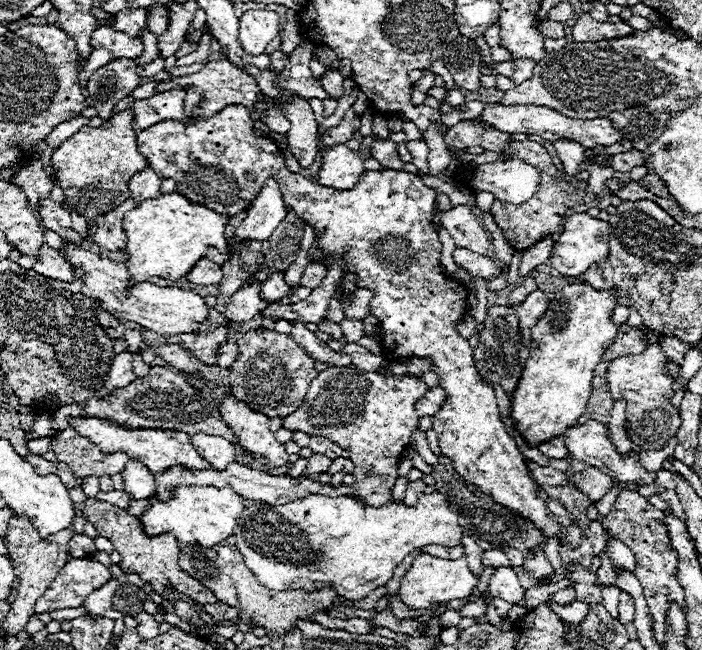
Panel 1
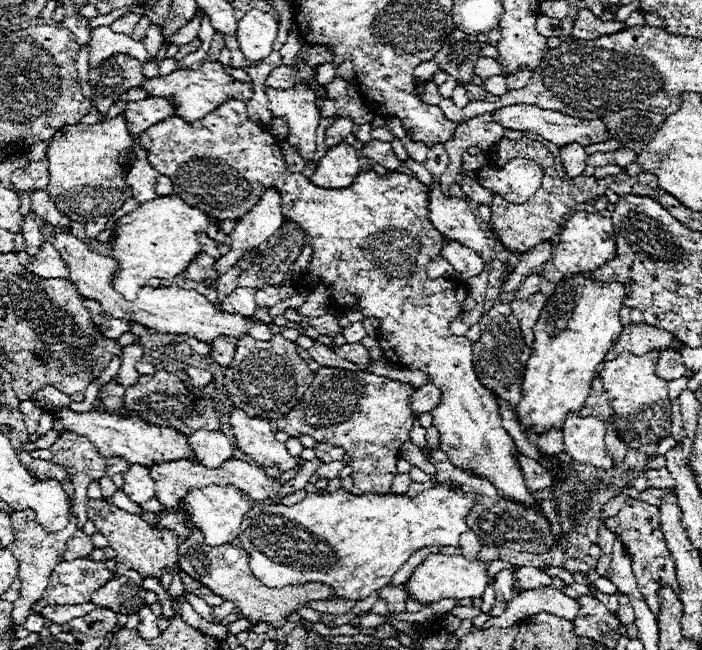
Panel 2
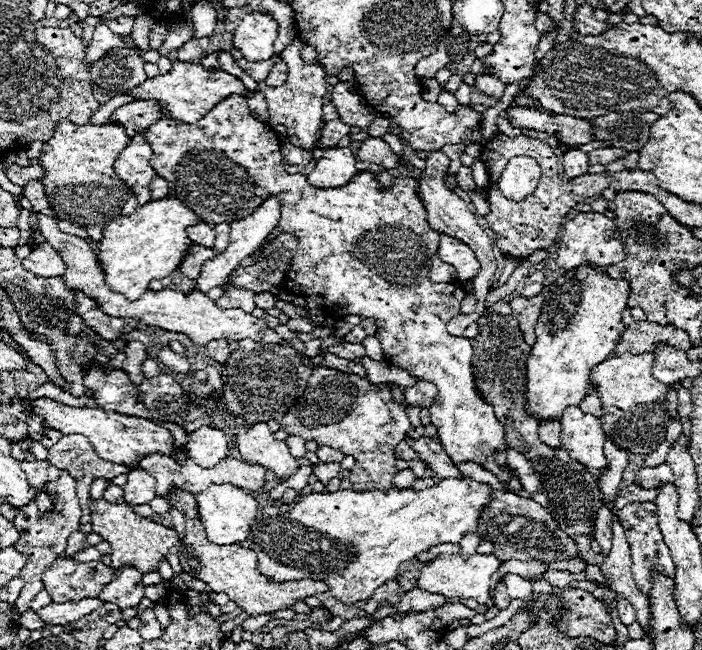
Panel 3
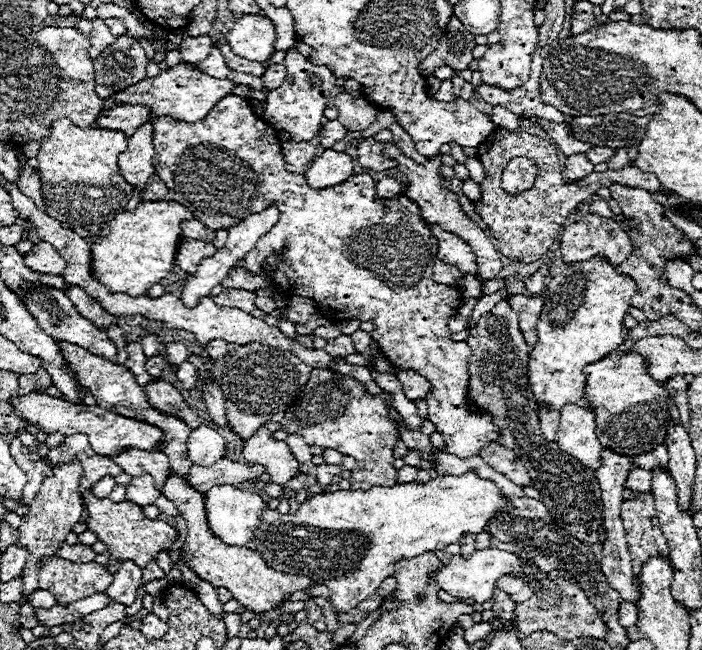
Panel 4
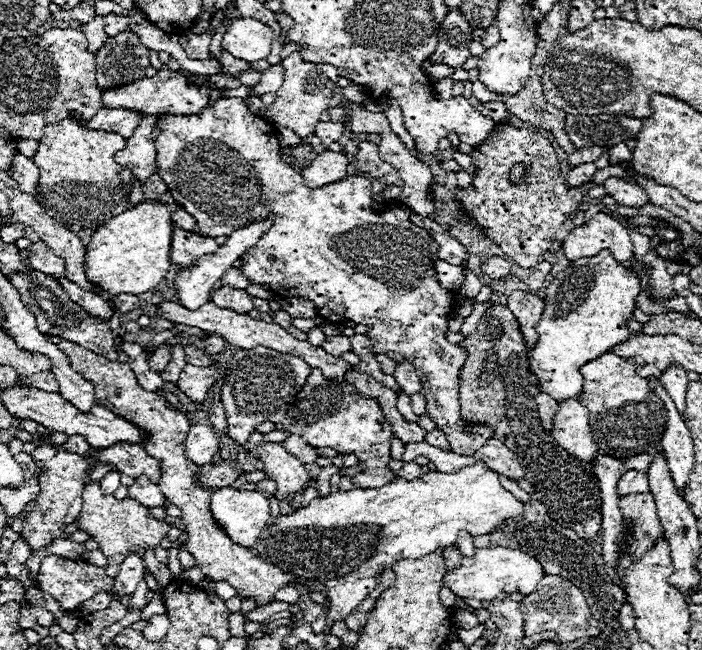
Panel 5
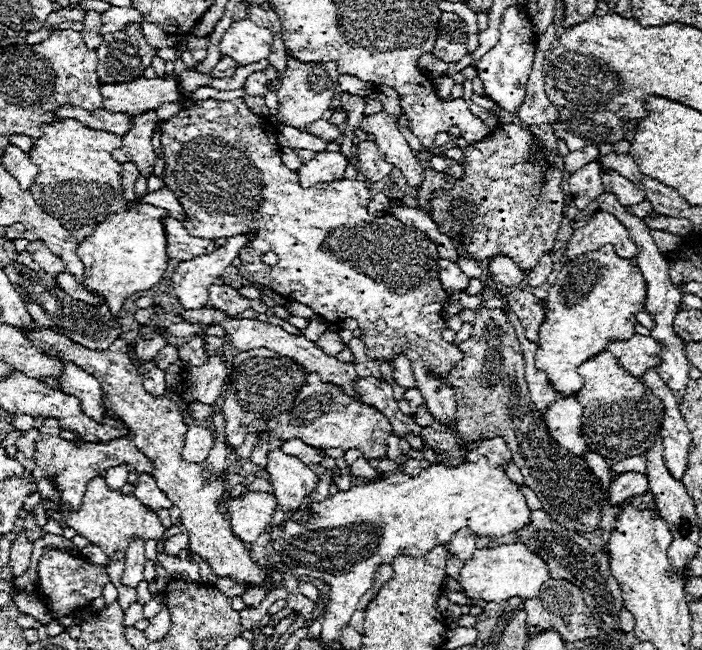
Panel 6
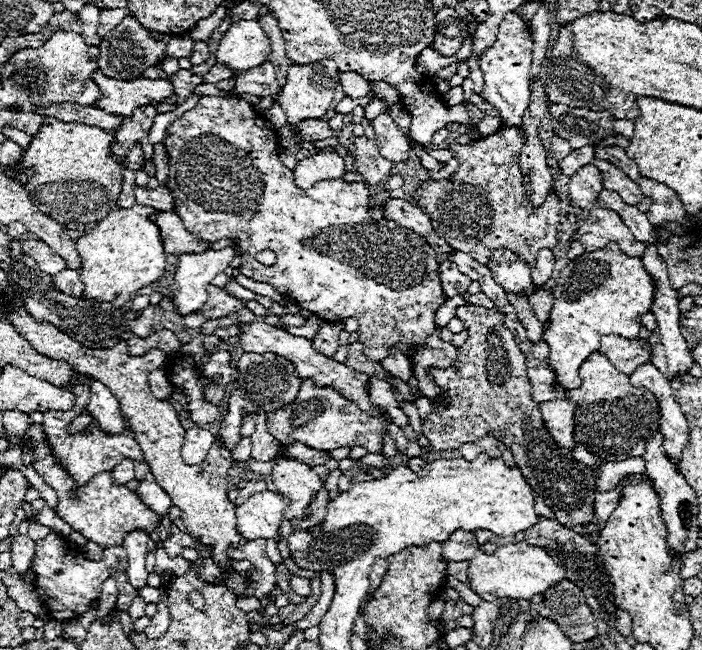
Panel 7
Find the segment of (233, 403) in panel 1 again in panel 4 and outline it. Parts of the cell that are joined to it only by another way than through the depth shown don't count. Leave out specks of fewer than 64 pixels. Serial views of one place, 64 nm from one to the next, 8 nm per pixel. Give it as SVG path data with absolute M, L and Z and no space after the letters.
M260 426L248 440L244 440L242 456L250 462L262 464L276 484L286 484L300 474L300 464L288 450L286 442L274 440L266 426Z

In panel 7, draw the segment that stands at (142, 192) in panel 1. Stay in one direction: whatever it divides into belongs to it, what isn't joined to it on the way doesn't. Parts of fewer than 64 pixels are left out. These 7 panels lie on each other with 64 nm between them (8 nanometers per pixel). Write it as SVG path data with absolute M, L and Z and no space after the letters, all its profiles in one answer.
M142 106L134 114L126 116L122 128L118 128L114 132L112 154L114 156L126 156L130 148L140 144L144 150L144 160L152 160L154 148L148 140L148 134L150 134L154 118L156 118L156 106Z

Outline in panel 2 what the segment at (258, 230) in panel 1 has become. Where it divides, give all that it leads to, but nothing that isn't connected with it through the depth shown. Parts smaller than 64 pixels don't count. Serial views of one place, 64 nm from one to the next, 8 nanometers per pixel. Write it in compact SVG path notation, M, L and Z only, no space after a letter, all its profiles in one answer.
M268 188L236 224L234 232L230 234L230 250L220 260L216 260L216 270L222 274L232 268L244 252L266 242L278 230L278 226L282 226L282 222L282 198L276 188Z

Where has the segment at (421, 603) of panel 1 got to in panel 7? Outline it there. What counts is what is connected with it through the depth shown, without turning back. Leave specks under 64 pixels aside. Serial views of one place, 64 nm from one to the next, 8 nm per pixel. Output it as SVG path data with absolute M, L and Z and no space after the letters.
M518 542L500 546L494 554L484 554L482 550L476 550L476 556L470 560L468 566L468 580L470 580L470 590L480 598L486 598L488 602L494 602L498 598L530 600L532 596L550 588L550 584L564 580L564 568L548 556L546 548Z

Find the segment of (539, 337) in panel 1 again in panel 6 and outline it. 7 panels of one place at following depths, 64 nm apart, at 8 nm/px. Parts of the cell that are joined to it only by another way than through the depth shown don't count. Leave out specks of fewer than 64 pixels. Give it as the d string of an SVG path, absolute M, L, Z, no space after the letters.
M610 244L596 252L578 256L562 266L546 296L544 322L538 328L540 350L536 366L548 374L548 382L560 396L574 396L584 380L576 372L580 364L606 350L606 342L634 336L636 312L644 308L646 284L642 272L630 260L618 258Z

